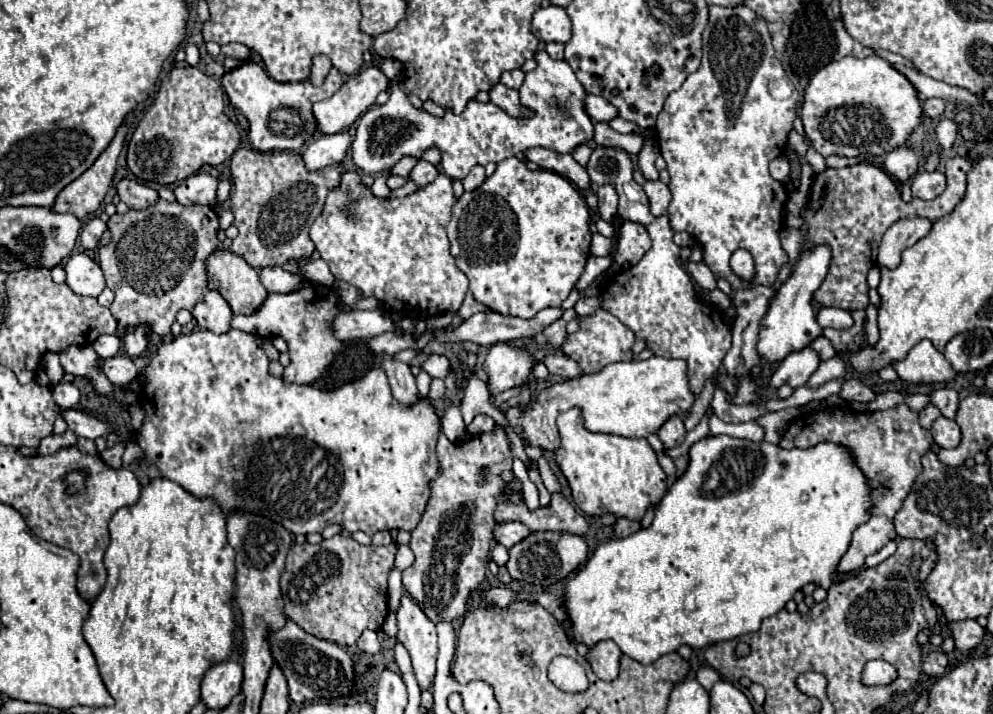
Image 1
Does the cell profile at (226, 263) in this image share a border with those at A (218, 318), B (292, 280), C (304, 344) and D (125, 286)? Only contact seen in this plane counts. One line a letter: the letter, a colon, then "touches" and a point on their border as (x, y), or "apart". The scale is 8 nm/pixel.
A: touches (223, 298)
B: touches (262, 283)
C: touches (253, 308)
D: touches (205, 267)

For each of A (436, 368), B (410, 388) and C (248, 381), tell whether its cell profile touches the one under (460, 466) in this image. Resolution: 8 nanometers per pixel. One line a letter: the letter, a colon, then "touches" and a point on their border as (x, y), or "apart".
A: apart
B: apart
C: touches (429, 482)

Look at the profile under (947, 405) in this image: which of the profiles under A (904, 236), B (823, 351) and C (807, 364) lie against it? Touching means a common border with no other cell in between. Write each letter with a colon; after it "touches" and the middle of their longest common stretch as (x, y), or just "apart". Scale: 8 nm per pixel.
A: apart
B: apart
C: apart

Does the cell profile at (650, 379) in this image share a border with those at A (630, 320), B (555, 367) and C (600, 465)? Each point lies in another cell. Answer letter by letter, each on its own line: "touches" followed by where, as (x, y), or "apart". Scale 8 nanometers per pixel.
A: touches (687, 369)
B: touches (571, 378)
C: touches (587, 428)

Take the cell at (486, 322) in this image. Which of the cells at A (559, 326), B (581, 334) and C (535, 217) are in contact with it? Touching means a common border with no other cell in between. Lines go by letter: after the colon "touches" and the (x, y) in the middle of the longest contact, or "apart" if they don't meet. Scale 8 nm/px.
A: touches (554, 321)
B: apart
C: touches (522, 317)

